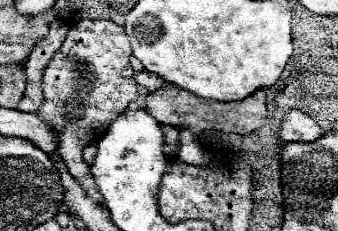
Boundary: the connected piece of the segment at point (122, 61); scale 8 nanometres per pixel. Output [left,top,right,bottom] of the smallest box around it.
[38,19,138,205]

